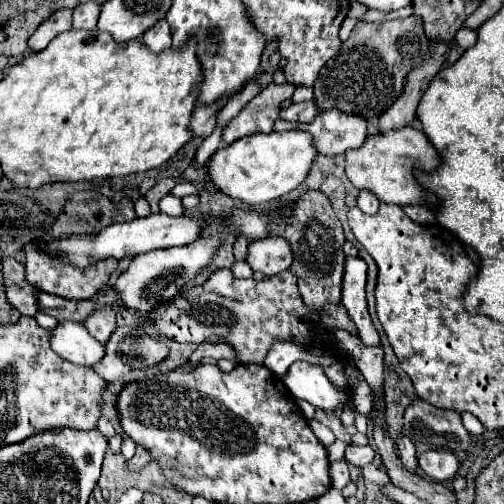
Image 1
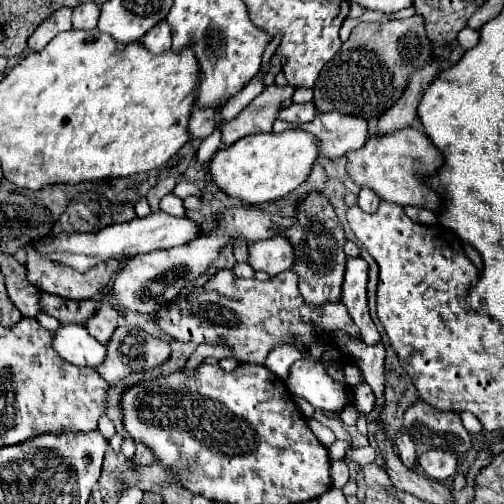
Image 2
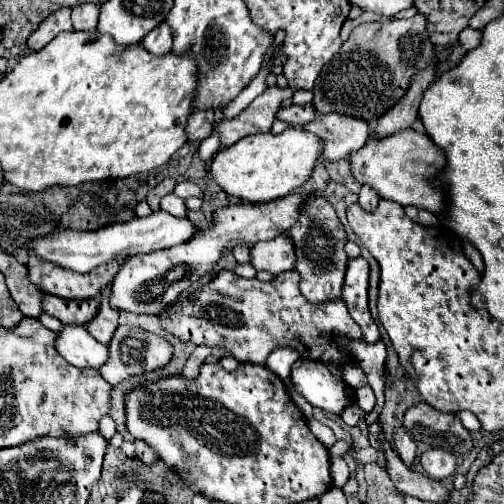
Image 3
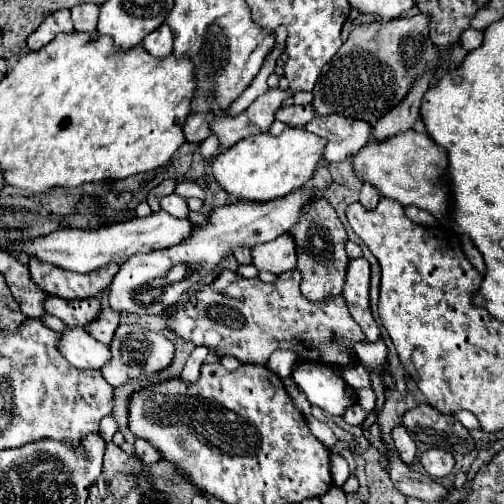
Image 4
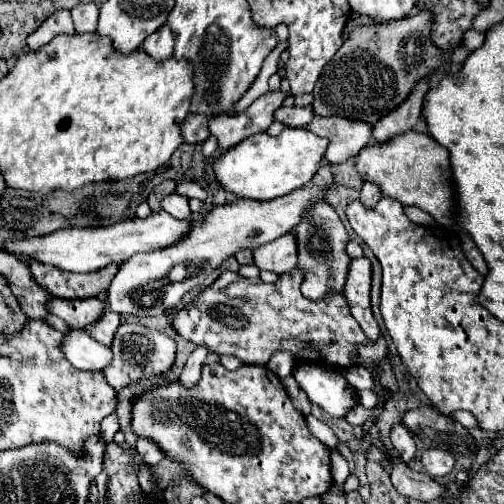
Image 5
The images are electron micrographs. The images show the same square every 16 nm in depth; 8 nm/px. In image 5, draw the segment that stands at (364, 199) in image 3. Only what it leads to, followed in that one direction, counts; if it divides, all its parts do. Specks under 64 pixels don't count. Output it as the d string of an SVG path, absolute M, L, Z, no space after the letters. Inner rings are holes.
M364 184L362 190L360 190L360 202L366 206L366 208L374 208L380 200L380 190L374 186L374 184Z

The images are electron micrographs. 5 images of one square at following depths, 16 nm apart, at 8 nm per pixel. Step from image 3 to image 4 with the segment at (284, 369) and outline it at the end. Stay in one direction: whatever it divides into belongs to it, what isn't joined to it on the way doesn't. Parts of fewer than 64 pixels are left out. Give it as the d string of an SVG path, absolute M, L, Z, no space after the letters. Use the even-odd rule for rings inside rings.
M280 348L280 350L272 352L272 356L270 356L270 358L268 358L268 362L266 362L266 368L270 368L272 372L276 372L276 374L284 380L284 378L288 378L288 376L290 376L292 366L294 366L294 362L296 362L296 360L298 360L296 352Z

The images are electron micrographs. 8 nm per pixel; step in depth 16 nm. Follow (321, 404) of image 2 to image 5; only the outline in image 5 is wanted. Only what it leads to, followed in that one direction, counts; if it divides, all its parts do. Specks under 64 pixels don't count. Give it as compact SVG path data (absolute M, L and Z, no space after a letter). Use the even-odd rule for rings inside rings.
M298 362L292 376L300 390L306 392L308 400L334 418L344 418L344 414L356 404L356 390L348 386L344 376L336 374L330 366Z

